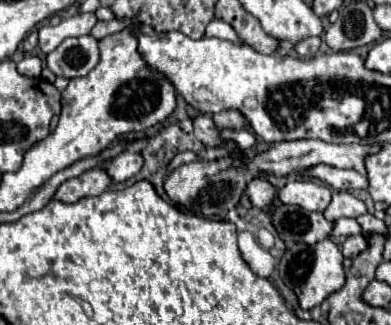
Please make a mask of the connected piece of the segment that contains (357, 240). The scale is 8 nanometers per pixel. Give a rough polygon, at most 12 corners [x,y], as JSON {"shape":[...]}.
{"shape":[[364,234],[348,236],[342,244],[345,258],[356,258],[368,240]]}

